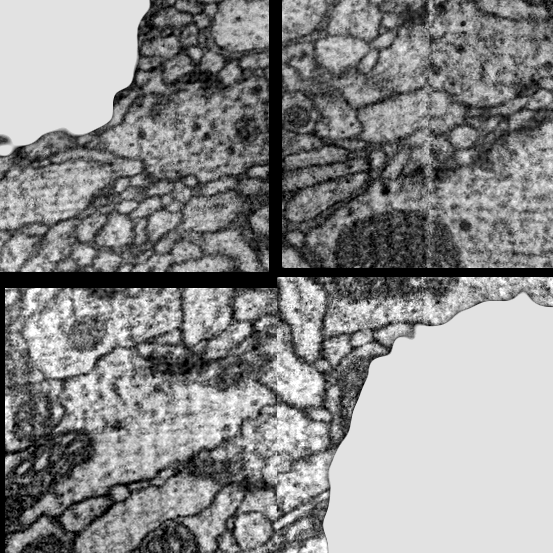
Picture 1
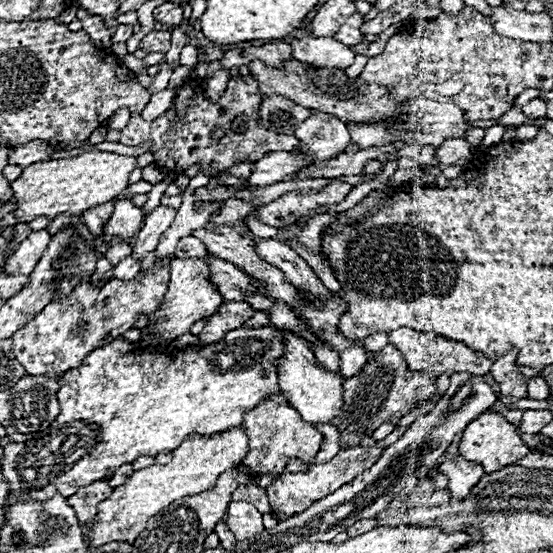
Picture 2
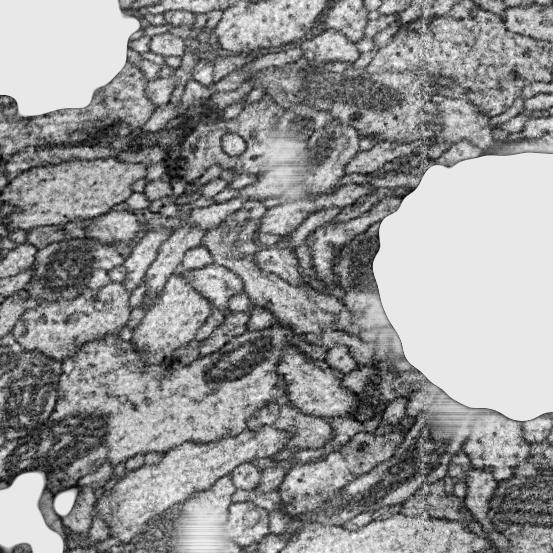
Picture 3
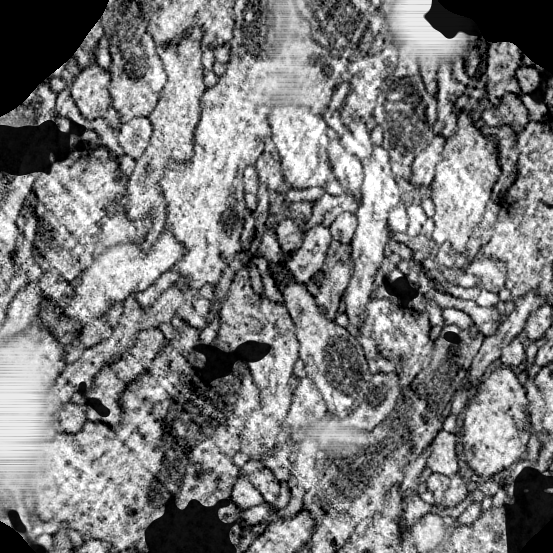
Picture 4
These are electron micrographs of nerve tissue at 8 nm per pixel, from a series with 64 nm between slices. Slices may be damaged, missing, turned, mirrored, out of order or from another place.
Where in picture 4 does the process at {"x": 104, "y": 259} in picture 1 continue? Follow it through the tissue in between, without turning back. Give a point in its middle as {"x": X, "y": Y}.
{"x": 405, "y": 111}

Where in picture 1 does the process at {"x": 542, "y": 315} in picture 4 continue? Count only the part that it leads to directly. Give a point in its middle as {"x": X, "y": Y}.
{"x": 169, "y": 47}

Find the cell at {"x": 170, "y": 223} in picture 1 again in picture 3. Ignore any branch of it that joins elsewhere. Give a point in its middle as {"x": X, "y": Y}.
{"x": 146, "y": 251}

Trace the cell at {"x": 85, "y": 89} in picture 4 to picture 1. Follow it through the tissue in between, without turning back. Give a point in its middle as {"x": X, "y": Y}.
{"x": 252, "y": 530}

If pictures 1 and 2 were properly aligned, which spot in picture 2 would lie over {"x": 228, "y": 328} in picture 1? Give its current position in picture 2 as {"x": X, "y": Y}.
{"x": 226, "y": 307}

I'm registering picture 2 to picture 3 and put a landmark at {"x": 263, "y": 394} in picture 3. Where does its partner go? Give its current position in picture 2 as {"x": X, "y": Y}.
{"x": 269, "y": 392}

